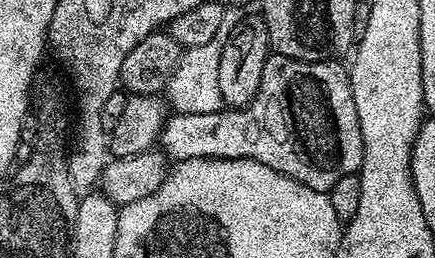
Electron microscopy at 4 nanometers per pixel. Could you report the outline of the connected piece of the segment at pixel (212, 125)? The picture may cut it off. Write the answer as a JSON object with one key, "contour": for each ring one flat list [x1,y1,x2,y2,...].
{"contour":[[270,54,263,66,263,78,259,86,259,94,255,94,255,98,247,107,208,112,207,114,177,112,170,115,161,131,159,148,173,162,179,160,254,160,263,166,271,166,271,170,281,172,283,175,292,178,292,180,298,180,299,183,306,184,307,187,313,188,316,192,328,193,329,188,335,186,335,182,339,182,339,178,352,176,360,169,361,159,363,158,363,134,359,130,359,114,355,110,355,98,349,85,349,74,344,67,341,69,337,62,333,60,293,60,290,56]]}

